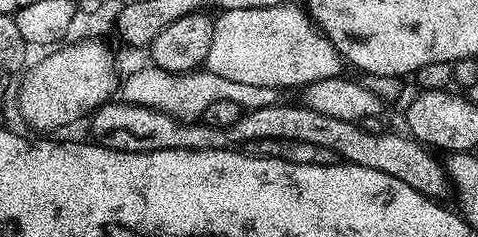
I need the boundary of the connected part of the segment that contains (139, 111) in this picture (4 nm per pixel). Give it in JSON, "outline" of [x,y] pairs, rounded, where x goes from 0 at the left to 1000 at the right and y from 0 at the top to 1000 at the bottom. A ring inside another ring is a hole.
{"outline":[[[264,435],[241,439],[220,439],[186,494],[192,536],[215,574],[209,578],[213,608],[228,629],[264,646],[318,646],[347,629],[479,629],[485,616],[515,616],[519,595],[596,586],[621,603],[657,603],[663,620],[688,620],[688,637],[697,637],[711,684],[822,738],[822,755],[839,755],[839,772],[864,789],[864,806],[881,806],[881,823],[904,840],[925,835],[925,814],[933,797],[937,810],[939,797],[929,700],[906,662],[910,654],[895,616],[877,608],[866,578],[818,553],[780,570],[764,553],[757,523],[669,485],[663,468],[638,456],[630,435],[550,443],[544,460],[519,456],[483,544],[456,544],[423,519],[381,519],[326,460]]]}

